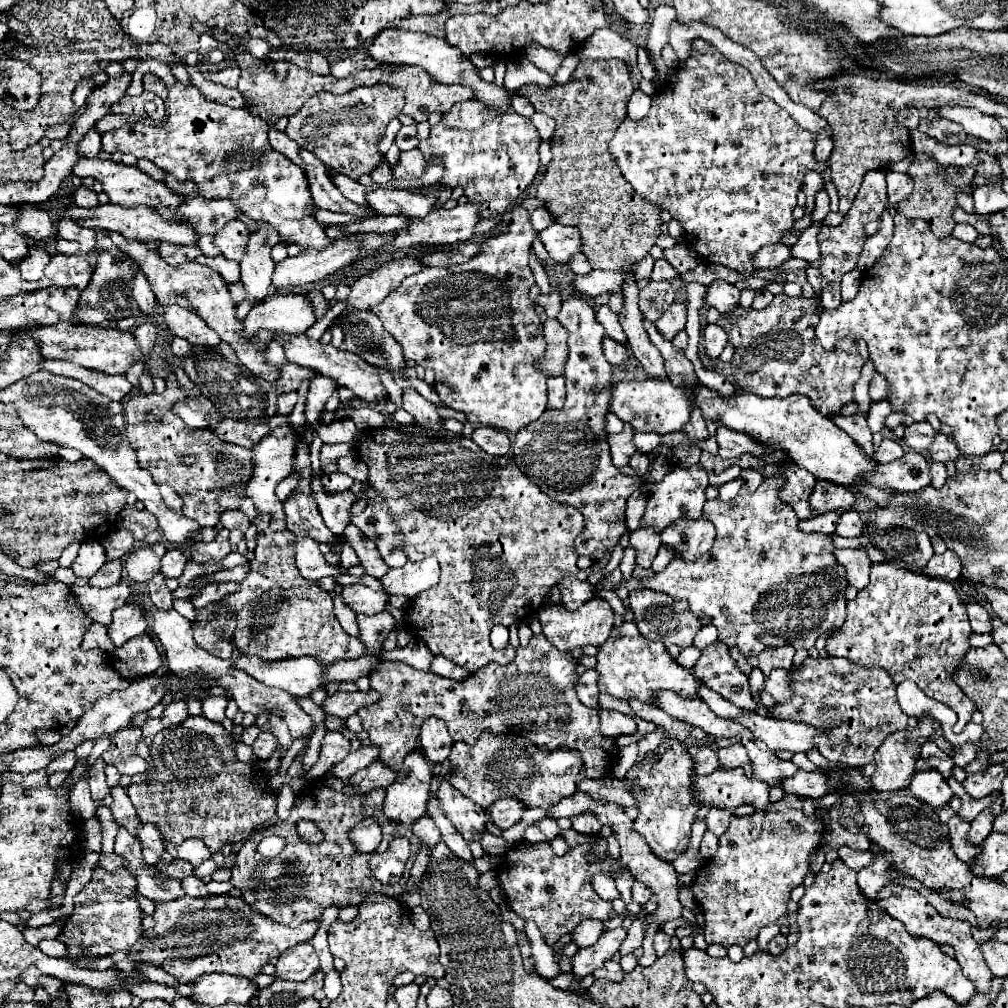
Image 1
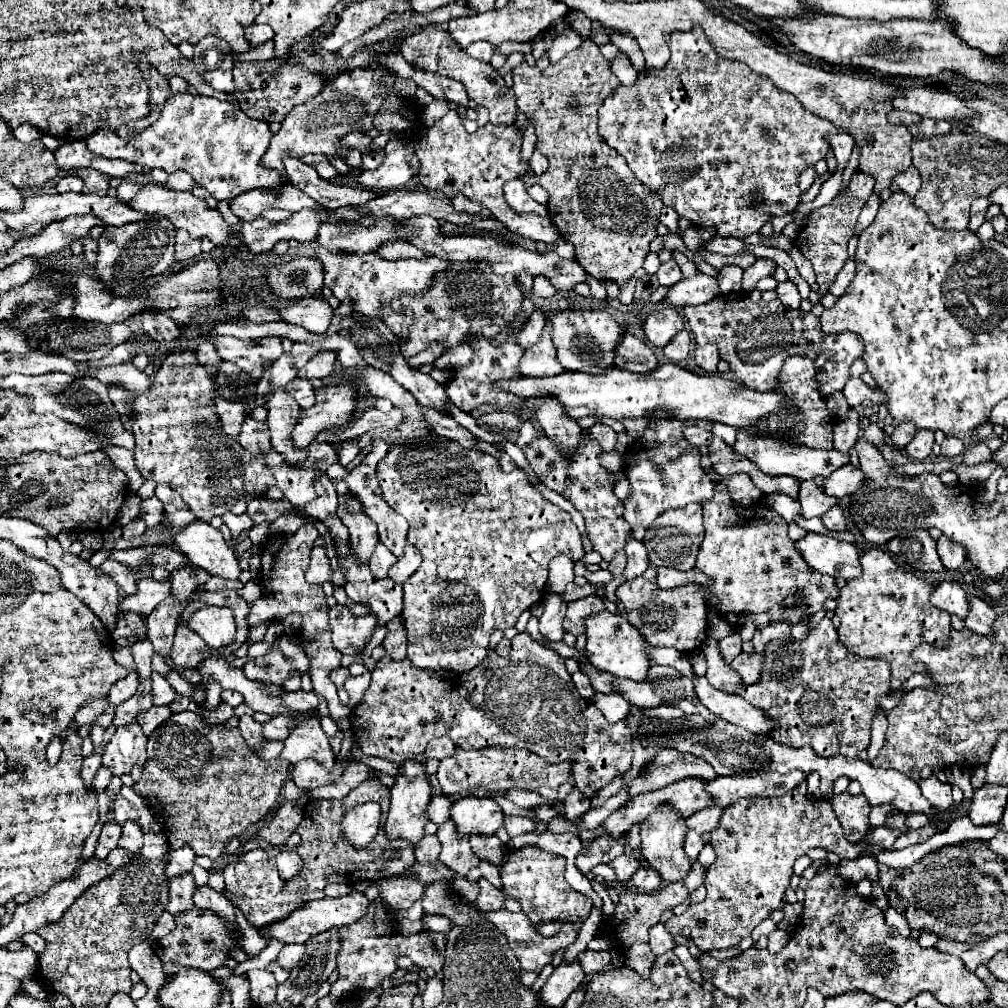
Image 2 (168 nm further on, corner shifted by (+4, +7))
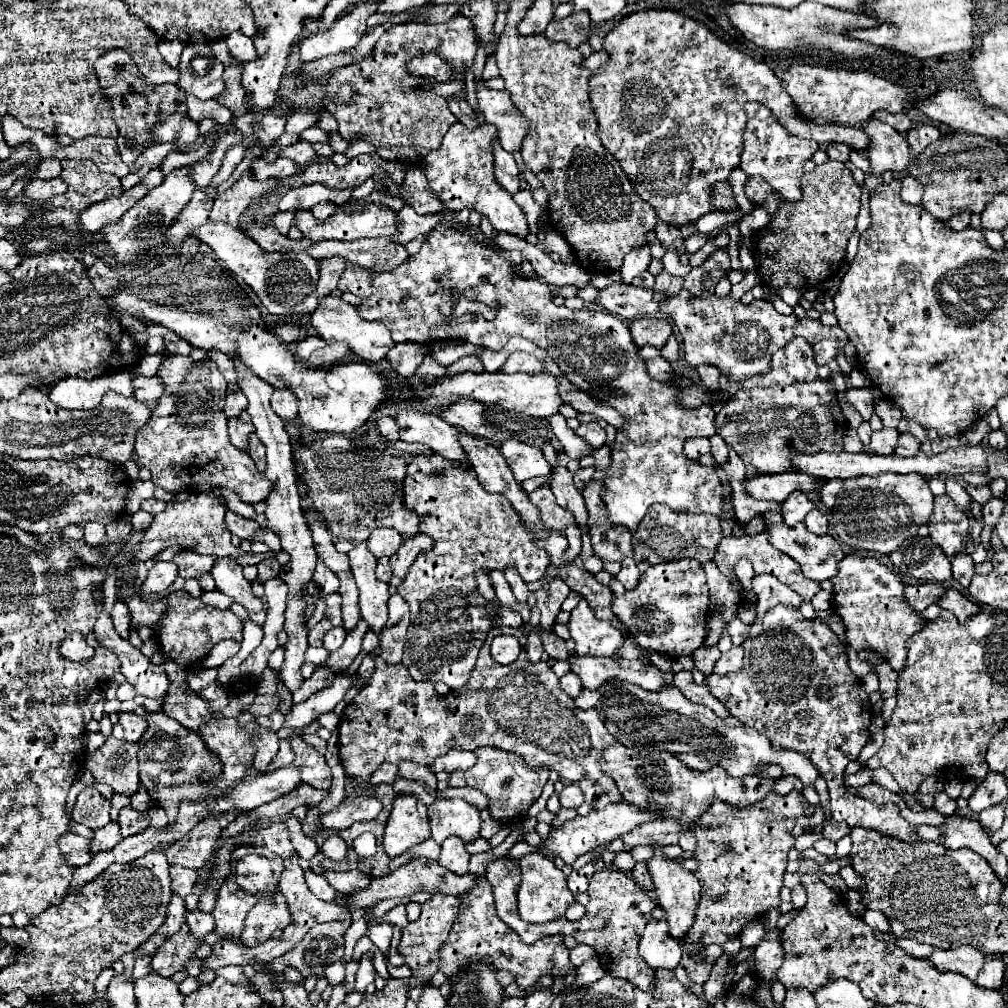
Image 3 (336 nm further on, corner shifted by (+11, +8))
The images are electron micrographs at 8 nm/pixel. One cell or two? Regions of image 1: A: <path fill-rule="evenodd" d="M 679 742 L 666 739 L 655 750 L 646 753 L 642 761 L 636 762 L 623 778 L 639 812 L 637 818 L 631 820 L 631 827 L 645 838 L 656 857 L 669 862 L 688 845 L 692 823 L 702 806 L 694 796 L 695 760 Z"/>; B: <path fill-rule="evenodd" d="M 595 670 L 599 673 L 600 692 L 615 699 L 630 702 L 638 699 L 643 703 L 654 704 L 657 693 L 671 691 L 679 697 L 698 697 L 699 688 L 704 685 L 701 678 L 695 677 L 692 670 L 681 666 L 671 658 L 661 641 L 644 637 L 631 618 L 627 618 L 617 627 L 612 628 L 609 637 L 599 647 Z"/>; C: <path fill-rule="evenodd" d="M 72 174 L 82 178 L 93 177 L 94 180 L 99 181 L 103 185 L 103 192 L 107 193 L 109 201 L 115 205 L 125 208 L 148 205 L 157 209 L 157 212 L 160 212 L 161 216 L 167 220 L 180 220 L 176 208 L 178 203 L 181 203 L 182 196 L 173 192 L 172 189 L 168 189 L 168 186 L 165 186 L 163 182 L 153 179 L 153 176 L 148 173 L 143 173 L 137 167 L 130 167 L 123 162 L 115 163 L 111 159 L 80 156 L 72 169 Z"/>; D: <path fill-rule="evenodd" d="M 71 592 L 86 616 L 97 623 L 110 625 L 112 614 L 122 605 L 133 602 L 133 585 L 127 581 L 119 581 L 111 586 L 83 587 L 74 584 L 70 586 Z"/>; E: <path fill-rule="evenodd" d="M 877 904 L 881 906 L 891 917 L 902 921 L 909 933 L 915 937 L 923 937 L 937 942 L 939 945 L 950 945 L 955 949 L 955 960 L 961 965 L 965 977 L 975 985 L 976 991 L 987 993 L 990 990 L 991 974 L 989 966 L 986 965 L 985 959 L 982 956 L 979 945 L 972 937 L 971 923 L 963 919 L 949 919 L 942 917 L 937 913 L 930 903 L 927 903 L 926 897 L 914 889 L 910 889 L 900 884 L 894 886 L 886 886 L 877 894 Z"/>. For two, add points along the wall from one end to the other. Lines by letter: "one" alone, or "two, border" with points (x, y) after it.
A: one
B: one
C: one
D: one
E: one

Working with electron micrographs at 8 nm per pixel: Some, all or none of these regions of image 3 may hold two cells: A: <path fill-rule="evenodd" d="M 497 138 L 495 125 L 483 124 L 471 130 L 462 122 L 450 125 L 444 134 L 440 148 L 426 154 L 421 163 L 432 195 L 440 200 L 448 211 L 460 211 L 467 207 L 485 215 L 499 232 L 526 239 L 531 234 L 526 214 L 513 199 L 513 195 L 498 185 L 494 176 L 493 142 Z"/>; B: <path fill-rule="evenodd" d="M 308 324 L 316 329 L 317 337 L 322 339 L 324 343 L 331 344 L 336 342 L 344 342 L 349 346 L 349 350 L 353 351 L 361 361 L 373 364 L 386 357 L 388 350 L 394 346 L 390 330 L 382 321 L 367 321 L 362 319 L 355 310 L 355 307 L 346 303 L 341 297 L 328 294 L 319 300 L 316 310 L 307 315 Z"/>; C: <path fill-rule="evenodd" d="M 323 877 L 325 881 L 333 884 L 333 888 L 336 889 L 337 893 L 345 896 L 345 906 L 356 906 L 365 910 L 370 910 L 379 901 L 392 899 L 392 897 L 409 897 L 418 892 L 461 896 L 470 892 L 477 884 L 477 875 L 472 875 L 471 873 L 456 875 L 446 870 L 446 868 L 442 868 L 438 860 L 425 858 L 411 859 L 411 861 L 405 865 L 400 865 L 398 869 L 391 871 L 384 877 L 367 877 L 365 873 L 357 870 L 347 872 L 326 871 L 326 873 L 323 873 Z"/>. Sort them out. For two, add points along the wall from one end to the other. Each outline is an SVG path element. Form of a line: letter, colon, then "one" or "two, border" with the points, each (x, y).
A: one
B: one
C: two, border (371, 878), (364, 888), (345, 896)

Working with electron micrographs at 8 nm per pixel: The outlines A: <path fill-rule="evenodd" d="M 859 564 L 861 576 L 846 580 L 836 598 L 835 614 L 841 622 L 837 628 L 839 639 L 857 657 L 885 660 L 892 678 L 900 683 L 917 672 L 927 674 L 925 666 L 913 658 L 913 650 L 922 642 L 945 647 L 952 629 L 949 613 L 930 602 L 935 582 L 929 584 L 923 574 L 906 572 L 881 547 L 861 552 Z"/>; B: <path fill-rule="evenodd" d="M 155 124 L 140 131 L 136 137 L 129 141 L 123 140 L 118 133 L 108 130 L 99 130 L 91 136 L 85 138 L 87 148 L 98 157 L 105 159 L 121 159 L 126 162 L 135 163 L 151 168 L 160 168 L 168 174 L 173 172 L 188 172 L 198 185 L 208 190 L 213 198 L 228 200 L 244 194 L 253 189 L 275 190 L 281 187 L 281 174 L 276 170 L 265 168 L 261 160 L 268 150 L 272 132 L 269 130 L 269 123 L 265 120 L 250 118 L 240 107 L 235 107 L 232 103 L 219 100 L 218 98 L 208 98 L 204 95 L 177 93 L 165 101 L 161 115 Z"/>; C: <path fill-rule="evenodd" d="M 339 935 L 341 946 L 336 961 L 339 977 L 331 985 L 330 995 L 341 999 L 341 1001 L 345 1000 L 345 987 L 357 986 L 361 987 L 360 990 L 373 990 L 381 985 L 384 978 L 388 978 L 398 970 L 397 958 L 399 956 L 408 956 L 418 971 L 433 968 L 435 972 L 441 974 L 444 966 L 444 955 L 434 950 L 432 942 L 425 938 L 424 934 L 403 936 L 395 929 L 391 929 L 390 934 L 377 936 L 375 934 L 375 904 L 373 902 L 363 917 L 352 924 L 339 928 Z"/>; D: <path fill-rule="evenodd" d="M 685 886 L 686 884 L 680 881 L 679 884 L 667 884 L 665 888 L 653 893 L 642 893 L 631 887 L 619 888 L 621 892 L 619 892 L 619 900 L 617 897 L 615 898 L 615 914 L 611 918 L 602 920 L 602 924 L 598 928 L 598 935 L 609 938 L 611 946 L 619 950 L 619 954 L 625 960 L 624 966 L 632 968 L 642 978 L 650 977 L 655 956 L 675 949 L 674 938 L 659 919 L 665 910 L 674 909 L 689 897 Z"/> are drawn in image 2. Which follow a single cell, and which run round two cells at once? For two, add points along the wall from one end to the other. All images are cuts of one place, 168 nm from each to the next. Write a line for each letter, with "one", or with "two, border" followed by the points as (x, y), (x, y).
A: one
B: one
C: one
D: two, border (659, 922), (655, 923), (647, 932), (648, 946), (655, 955)

